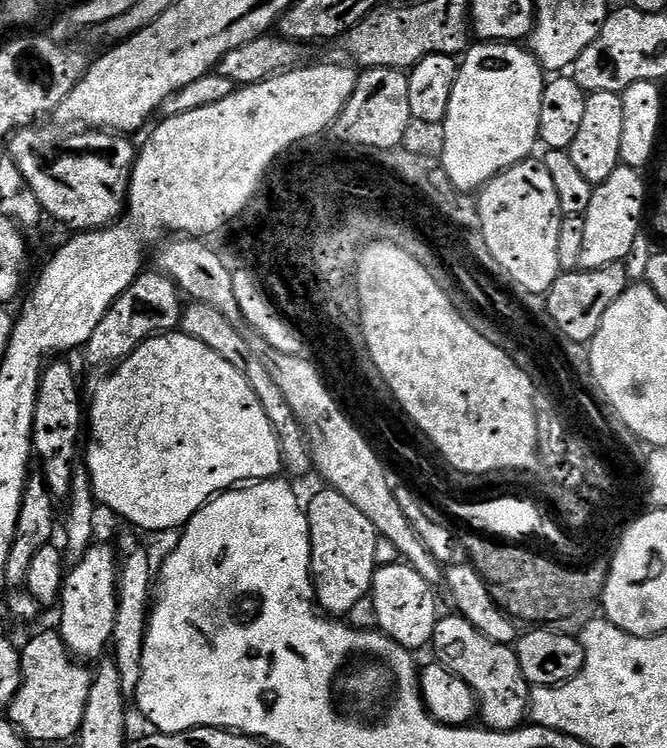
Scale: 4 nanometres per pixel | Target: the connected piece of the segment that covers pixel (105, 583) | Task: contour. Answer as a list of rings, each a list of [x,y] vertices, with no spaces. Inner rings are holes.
[[[93,543],[83,556],[75,561],[76,565],[71,565],[70,571],[64,578],[64,589],[60,592],[58,609],[60,608],[60,625],[58,631],[60,637],[64,639],[64,645],[73,657],[81,661],[99,661],[105,655],[104,647],[113,643],[112,635],[116,630],[116,615],[118,614],[118,602],[116,600],[116,590],[118,587],[118,556],[108,544]]]

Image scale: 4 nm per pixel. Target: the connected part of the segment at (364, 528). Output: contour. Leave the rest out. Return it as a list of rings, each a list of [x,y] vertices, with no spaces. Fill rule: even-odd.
[[[325,487],[312,501],[307,501],[308,529],[310,530],[310,546],[312,547],[312,587],[316,590],[316,603],[329,617],[344,618],[354,610],[358,602],[372,590],[372,579],[377,570],[374,549],[378,546],[378,533],[374,522],[350,502],[350,498],[342,498],[333,488]]]

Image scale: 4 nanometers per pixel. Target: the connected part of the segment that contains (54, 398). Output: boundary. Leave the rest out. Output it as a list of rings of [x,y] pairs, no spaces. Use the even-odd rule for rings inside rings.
[[[52,362],[45,367],[38,390],[38,406],[34,414],[32,431],[32,450],[35,459],[40,460],[39,471],[44,483],[52,491],[57,501],[67,501],[72,495],[72,479],[78,471],[76,464],[76,439],[86,428],[86,408],[80,405],[80,388],[76,385],[76,376],[68,364]]]

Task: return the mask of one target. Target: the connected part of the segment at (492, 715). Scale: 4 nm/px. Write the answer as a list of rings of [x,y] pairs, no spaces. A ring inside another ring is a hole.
[[[441,615],[434,626],[430,648],[431,651],[436,651],[435,659],[446,670],[450,670],[458,678],[462,678],[462,682],[466,682],[466,686],[470,686],[474,690],[478,716],[481,721],[484,719],[483,727],[485,729],[494,732],[516,731],[525,723],[530,712],[530,685],[528,679],[522,674],[522,666],[518,666],[515,647],[494,642],[490,638],[486,638],[486,634],[474,630],[474,626],[470,626],[470,622],[466,622],[463,616],[451,615]]]

